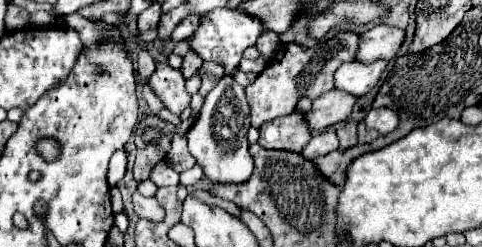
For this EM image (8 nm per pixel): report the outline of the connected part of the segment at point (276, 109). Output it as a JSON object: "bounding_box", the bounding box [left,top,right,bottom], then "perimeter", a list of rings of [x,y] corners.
{"bounding_box":[246,31,360,127],"perimeter":[[[338,31],[332,39],[318,41],[314,47],[304,47],[294,41],[284,43],[270,65],[258,75],[258,79],[246,87],[252,125],[260,127],[266,121],[292,113],[300,97],[314,99],[334,89],[334,73],[342,63],[354,61],[354,53],[358,53],[358,37],[360,35],[354,31]]]}

